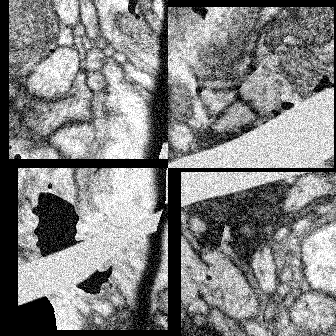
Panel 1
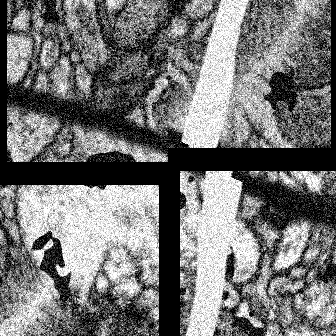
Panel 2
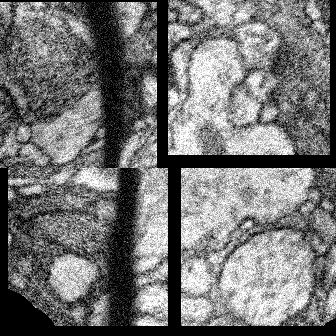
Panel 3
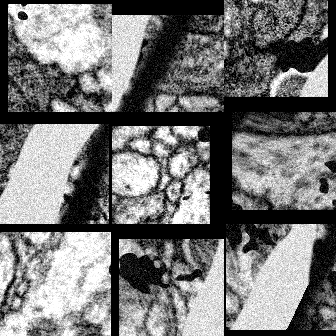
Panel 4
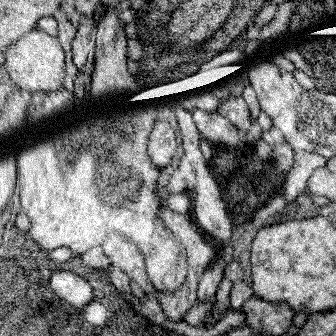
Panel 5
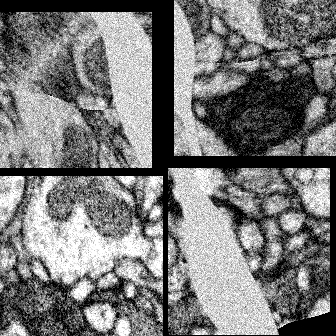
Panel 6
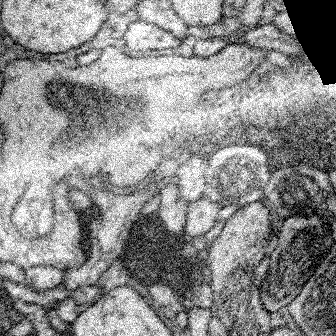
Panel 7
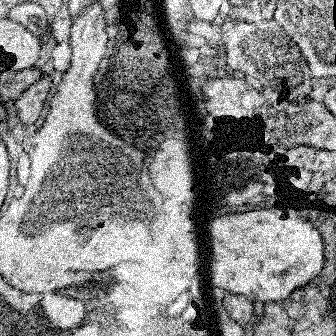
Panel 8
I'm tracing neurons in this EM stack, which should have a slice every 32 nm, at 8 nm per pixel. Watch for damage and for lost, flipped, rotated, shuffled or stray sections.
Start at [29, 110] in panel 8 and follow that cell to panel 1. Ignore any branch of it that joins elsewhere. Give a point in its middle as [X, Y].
[76, 139]

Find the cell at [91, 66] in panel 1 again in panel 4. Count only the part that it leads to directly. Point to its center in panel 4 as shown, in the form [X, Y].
[186, 160]

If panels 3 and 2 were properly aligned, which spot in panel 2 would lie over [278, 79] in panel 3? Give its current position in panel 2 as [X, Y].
[119, 310]

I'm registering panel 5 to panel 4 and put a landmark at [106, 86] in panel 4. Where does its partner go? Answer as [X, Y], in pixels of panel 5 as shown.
[111, 255]

